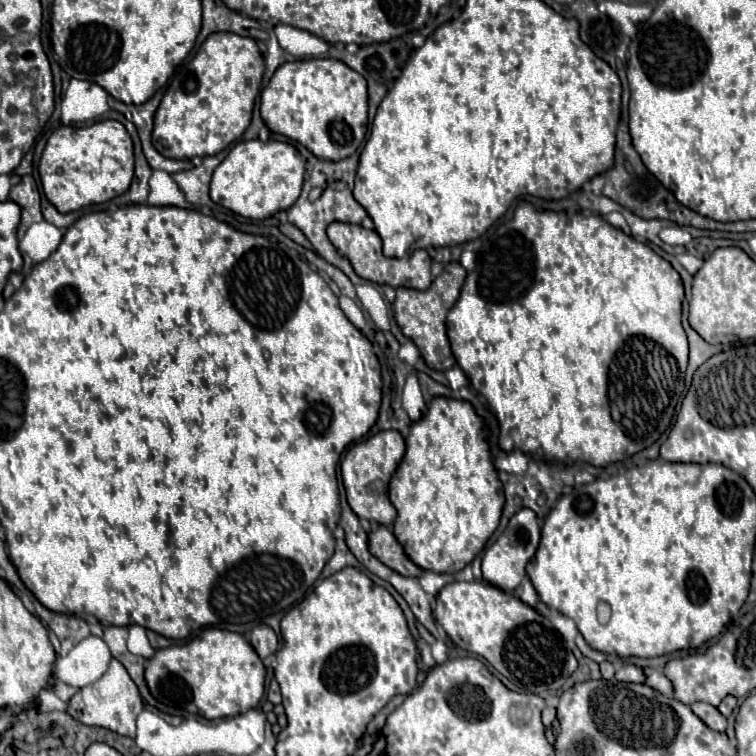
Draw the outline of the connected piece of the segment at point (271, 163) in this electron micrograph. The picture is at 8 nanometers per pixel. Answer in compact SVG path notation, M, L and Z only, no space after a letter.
M242 140L220 162L212 176L210 198L250 220L264 220L278 210L288 210L300 196L304 182L304 158L300 152L280 140Z

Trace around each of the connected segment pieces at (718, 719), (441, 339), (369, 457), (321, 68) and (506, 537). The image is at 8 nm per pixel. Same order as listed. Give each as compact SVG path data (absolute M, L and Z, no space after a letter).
M696 702L696 704L692 704L690 708L692 708L692 712L694 712L706 726L710 726L712 730L716 730L716 732L724 732L724 730L726 730L726 718L718 712L716 706Z
M450 262L446 266L446 270L430 284L428 290L414 290L414 288L398 288L396 290L394 318L396 318L398 326L402 328L402 334L418 346L426 364L434 370L446 372L456 364L456 358L452 356L450 342L446 336L446 314L458 300L464 278L466 278L466 270L458 262Z
M396 430L378 432L376 436L362 440L348 448L348 452L344 454L344 460L340 464L340 470L342 470L348 504L356 512L358 518L366 518L366 520L370 520L374 524L382 524L382 526L390 526L394 522L396 508L388 500L388 482L404 456L404 450L406 450L404 438Z
M336 58L286 62L262 90L260 114L272 132L300 142L322 160L336 162L354 154L366 136L366 80Z
M522 508L518 514L514 514L506 526L506 530L498 536L498 540L486 550L484 558L482 558L482 574L484 578L506 590L506 592L512 592L520 582L522 578L526 576L526 564L528 560L534 556L536 548L538 548L538 542L540 542L540 526L538 526L538 520L536 520L536 514L530 510L530 508Z

